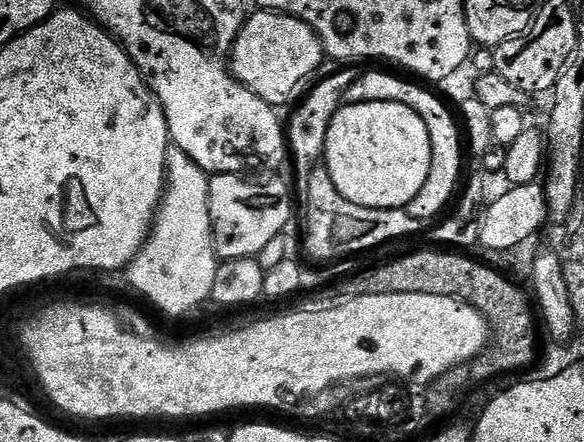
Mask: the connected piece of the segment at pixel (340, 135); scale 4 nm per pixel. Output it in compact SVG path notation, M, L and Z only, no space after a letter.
M343 104L328 126L322 161L345 200L365 208L401 210L421 192L429 176L429 131L421 116L405 104Z

